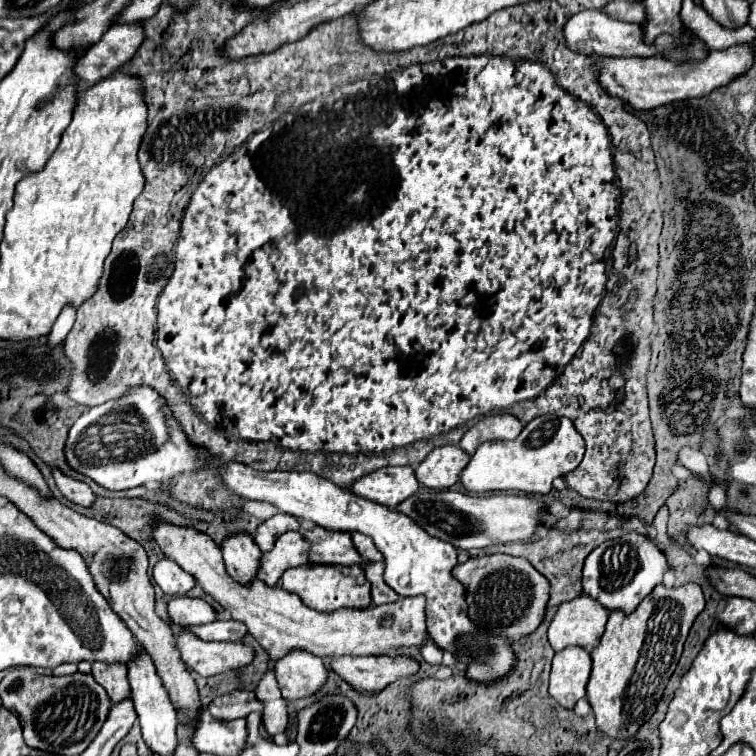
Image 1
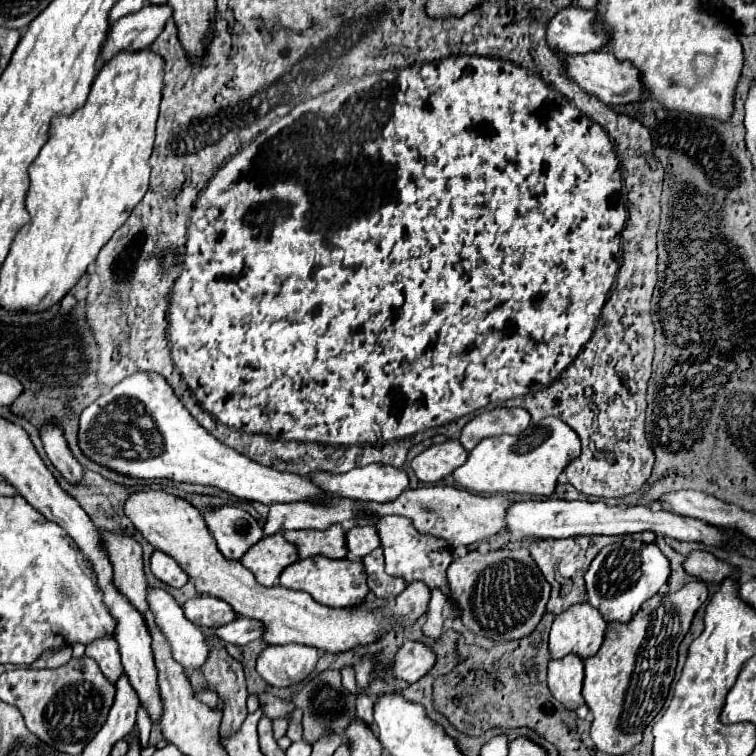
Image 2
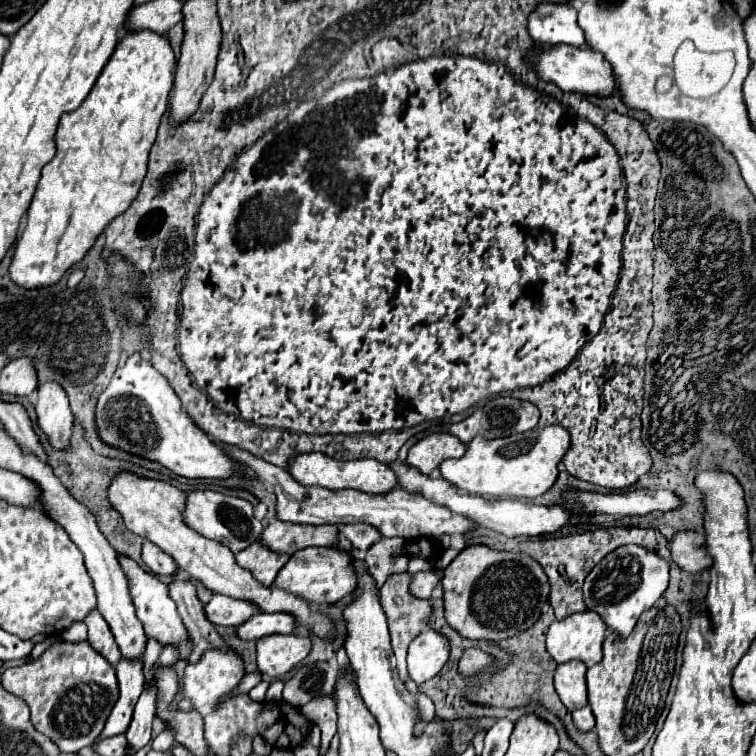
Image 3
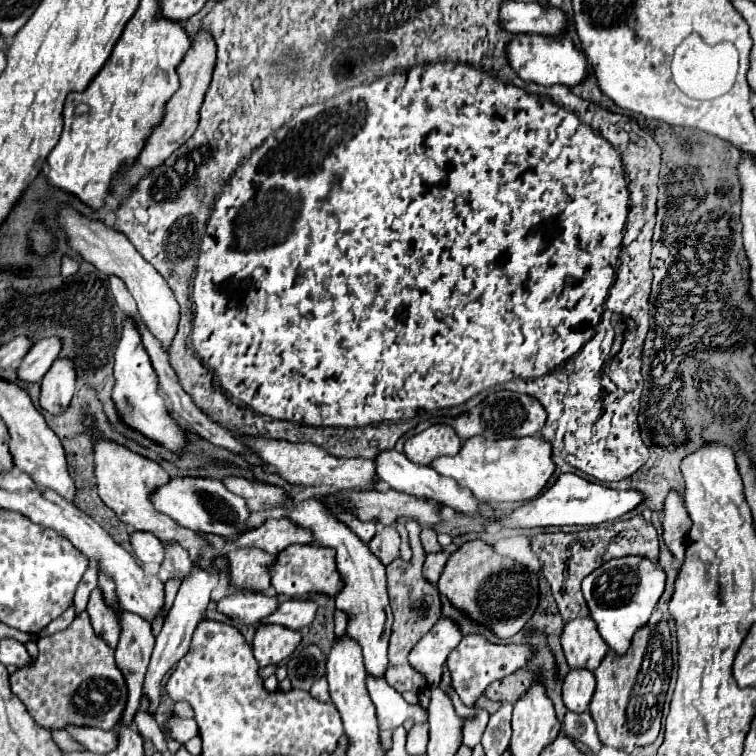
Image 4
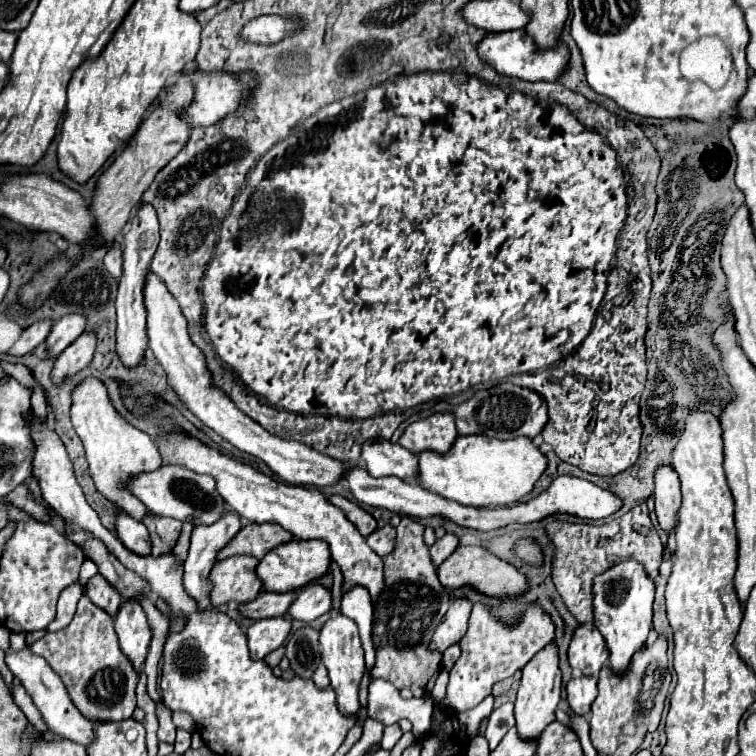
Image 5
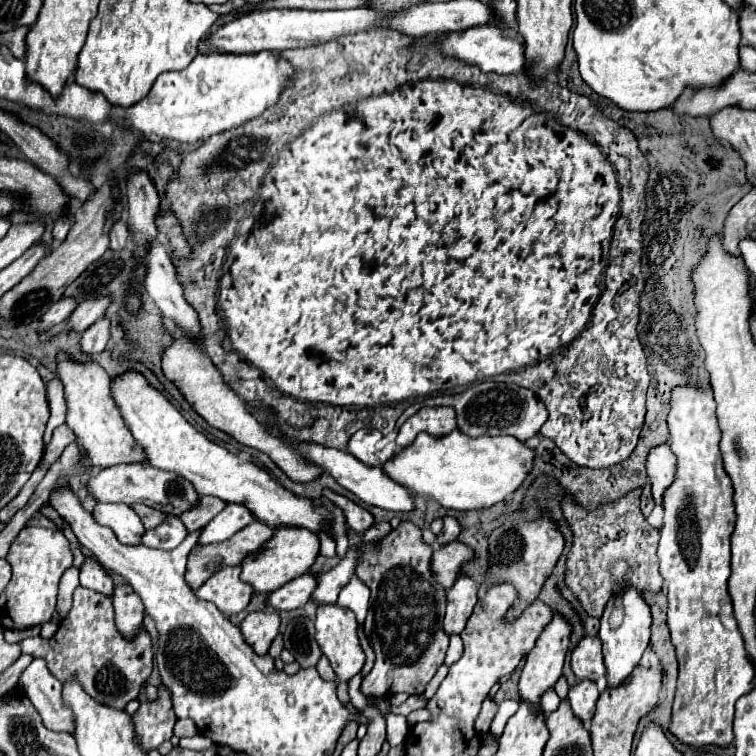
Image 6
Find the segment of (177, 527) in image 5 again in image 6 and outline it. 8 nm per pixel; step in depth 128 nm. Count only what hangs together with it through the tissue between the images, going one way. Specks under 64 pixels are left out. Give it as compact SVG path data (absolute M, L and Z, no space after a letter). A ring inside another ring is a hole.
M136 504L136 506L132 506L132 508L138 512L142 524L146 526L146 530L152 530L152 528L156 528L158 524L164 522L164 516L166 516L166 514L160 512L160 510L148 508L148 506L144 506L144 504Z

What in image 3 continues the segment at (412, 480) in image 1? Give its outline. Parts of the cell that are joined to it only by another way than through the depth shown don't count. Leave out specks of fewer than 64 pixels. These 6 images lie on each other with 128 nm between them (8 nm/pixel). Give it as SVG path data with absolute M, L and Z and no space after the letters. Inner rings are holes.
M312 452L312 456L296 456L290 464L290 474L294 480L298 480L304 486L324 486L328 490L344 490L344 488L354 488L366 494L386 494L398 486L398 478L394 470L378 460L352 460L352 462L342 462L334 460L330 456L320 456L318 452Z

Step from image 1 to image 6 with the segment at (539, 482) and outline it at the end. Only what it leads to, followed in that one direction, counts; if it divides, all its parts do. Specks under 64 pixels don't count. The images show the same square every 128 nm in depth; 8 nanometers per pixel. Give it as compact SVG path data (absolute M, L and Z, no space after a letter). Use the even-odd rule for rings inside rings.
M460 430L436 440L420 436L410 448L396 454L384 470L392 480L412 488L420 496L432 496L444 508L474 510L490 508L506 500L526 480L534 464L534 450L512 436L478 436L470 438Z

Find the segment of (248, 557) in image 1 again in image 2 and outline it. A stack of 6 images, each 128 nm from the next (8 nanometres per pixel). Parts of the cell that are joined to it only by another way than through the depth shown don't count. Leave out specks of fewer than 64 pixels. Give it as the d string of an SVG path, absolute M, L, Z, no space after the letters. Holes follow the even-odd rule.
M222 506L204 512L204 520L226 560L240 560L246 550L262 538L258 522L238 506Z

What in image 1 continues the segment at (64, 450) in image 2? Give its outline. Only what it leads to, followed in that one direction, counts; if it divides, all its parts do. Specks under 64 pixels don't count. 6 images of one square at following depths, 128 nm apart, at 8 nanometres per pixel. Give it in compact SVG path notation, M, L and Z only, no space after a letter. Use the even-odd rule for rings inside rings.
M54 470L54 480L56 480L56 486L62 492L62 496L68 498L70 502L74 502L74 504L78 504L82 508L90 508L94 504L96 496L92 494L88 484L72 480L72 478L64 476L60 470Z

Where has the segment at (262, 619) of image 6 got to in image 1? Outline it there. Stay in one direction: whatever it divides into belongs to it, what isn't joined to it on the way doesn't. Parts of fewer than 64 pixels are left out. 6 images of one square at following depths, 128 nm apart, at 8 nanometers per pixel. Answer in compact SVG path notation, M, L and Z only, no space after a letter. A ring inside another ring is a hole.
M290 652L276 662L276 680L286 702L316 694L328 680L328 670L322 658L310 652Z

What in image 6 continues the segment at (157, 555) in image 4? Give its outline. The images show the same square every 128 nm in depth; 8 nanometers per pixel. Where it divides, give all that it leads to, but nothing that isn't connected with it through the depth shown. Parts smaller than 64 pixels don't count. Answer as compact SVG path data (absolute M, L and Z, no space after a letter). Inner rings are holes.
M96 504L94 518L102 524L114 530L116 538L122 544L140 546L144 536L144 526L138 518L138 514L126 506L126 504Z

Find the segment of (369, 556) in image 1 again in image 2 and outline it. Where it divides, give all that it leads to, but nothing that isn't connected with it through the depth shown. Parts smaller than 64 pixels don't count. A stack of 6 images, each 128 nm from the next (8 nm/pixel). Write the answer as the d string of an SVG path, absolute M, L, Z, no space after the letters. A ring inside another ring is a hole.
M354 526L352 530L348 530L346 542L348 542L348 550L352 558L364 558L380 546L376 532L372 532L372 528L368 526Z

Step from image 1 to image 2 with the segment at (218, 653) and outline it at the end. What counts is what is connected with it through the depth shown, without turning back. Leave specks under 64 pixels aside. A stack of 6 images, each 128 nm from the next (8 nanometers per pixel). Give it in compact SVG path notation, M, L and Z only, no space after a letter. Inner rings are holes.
M148 588L148 604L154 612L156 624L172 646L174 660L184 668L200 668L212 650L208 640L202 636L202 630L184 618L182 606L178 606L166 590Z

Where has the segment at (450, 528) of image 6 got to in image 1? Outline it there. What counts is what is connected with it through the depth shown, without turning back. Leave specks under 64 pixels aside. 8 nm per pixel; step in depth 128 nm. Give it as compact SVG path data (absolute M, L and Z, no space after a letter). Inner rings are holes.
M156 524L154 538L162 552L174 560L180 568L190 572L196 582L216 598L216 602L232 614L234 620L244 622L248 632L258 640L258 644L270 654L268 670L260 678L258 686L254 688L256 700L264 704L262 710L262 722L270 736L286 730L286 700L282 698L276 676L274 676L274 664L284 658L292 650L306 650L314 656L344 656L344 654L388 654L394 648L402 646L416 646L422 648L428 642L428 632L424 628L424 596L412 596L412 598L400 598L396 604L384 604L384 606L370 606L364 610L336 610L332 614L324 614L312 608L306 608L306 604L292 592L286 592L278 586L264 586L260 580L254 580L250 586L236 584L222 560L220 548L212 542L210 536L178 528L170 524Z

